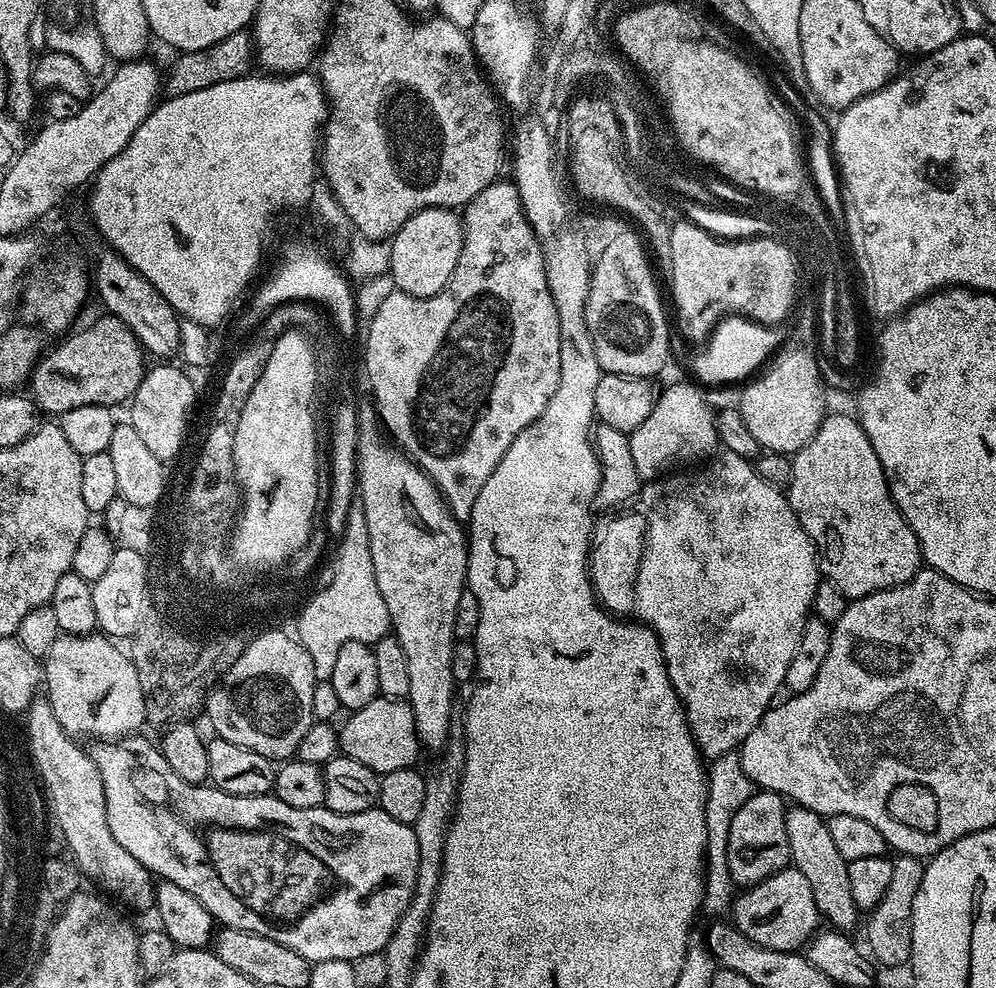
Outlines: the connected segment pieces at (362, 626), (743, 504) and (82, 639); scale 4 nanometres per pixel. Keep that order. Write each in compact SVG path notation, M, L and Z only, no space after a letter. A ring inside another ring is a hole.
M359 502L350 506L349 518L346 522L343 535L339 537L340 547L335 549L339 557L339 567L336 567L336 579L323 596L317 597L304 612L304 618L298 623L305 643L308 644L307 653L310 662L314 664L314 674L317 681L331 681L334 674L334 662L338 659L338 650L346 646L346 642L362 642L375 645L384 636L389 635L392 623L386 610L386 602L382 599L382 590L378 590L378 578L374 578L374 562L370 558L370 538L366 530L366 514Z
M721 451L712 459L707 461L708 468L702 469L701 472L680 470L661 479L647 481L641 487L638 495L644 500L644 512L648 512L652 528L648 528L648 552L644 552L644 572L640 572L640 596L636 596L636 600L640 600L640 612L644 612L643 623L647 624L660 639L660 649L664 651L664 664L668 667L668 677L672 689L684 706L684 714L688 717L688 729L696 739L697 748L708 758L736 752L750 734L750 730L758 726L765 712L772 707L777 699L776 691L784 688L786 670L790 670L790 658L794 658L794 650L798 650L802 630L813 615L814 594L822 579L816 546L801 526L794 510L788 505L787 495L781 489L770 486L770 482L762 482L762 478L758 478L756 473L756 465L751 460L725 451Z
M61 634L42 660L42 684L62 730L72 738L93 732L96 738L123 738L141 731L146 703L138 673L127 651L119 652L103 634Z

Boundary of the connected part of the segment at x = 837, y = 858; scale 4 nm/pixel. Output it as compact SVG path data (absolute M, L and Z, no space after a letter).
M801 806L789 807L786 811L786 838L790 842L791 863L802 874L806 874L806 882L810 882L810 890L814 890L814 900L821 917L828 920L833 929L849 930L856 924L858 909L854 902L854 894L850 894L850 874L848 861L838 854L834 842L830 838L825 817L814 810Z

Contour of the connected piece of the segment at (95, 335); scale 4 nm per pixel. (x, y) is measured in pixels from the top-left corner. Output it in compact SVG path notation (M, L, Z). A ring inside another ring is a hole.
M107 314L101 317L101 320L100 317L93 319L91 324L81 327L79 329L81 332L73 331L65 335L61 339L65 340L49 356L39 357L30 377L30 385L32 384L30 395L41 413L59 414L66 410L74 410L77 406L98 406L99 404L117 406L116 404L122 403L123 400L124 403L131 401L132 396L138 390L140 380L146 371L144 349L137 342L135 334L128 329L126 322Z

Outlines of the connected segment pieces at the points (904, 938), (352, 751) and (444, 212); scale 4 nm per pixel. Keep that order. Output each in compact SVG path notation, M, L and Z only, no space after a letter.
M897 855L892 860L890 883L882 902L868 913L868 948L872 951L871 959L884 968L900 968L912 958L912 911L914 898L918 898L918 886L922 886L922 874L925 861L918 856Z
M379 695L349 716L352 717L338 728L338 748L343 755L354 758L354 762L362 762L362 766L370 766L370 770L378 774L410 768L417 763L416 755L422 752L422 745L407 702Z
M423 208L391 237L392 268L397 289L411 296L433 296L450 282L464 245L464 222L459 211L450 208Z

